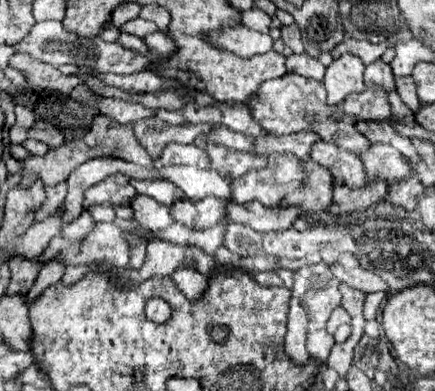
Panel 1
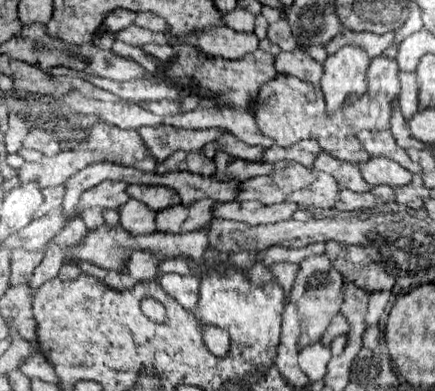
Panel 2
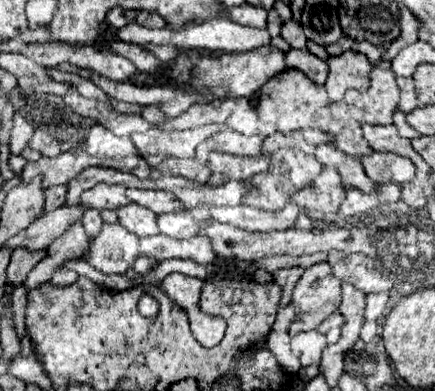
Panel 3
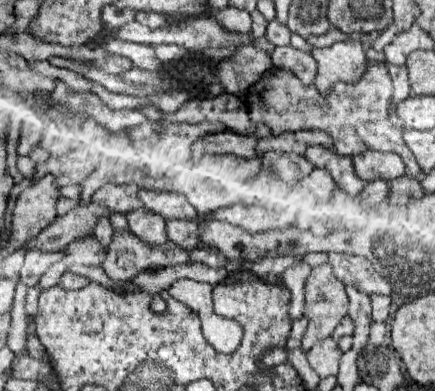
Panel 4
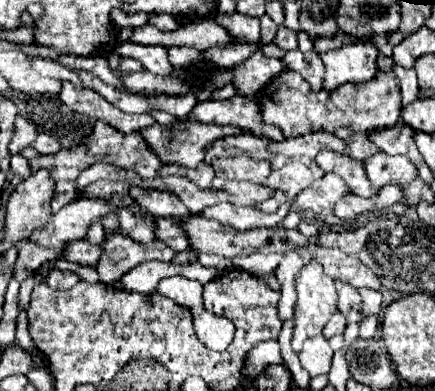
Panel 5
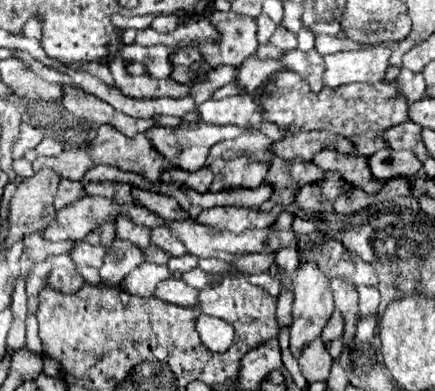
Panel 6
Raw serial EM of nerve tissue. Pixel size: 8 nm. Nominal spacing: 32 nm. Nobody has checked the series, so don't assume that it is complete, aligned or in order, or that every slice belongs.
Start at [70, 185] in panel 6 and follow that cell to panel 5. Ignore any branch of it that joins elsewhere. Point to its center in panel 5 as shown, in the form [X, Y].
[65, 192]

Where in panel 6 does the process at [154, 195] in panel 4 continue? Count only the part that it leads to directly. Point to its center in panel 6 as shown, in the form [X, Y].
[166, 207]

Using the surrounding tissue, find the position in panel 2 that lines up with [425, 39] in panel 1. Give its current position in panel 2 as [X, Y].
[434, 29]

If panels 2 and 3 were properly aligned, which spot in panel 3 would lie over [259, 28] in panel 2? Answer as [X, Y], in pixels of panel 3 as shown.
[272, 23]

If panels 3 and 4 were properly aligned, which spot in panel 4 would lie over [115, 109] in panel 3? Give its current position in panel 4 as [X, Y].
[108, 103]

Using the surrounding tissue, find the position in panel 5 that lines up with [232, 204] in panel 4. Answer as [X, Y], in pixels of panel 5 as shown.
[222, 203]

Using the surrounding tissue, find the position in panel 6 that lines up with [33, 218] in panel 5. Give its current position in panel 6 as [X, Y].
[34, 214]

